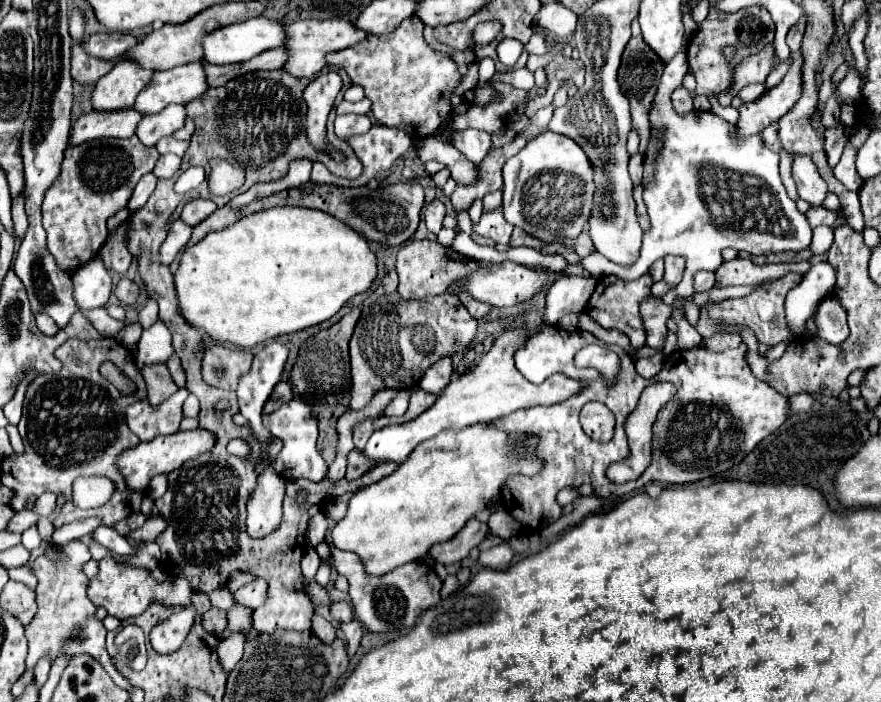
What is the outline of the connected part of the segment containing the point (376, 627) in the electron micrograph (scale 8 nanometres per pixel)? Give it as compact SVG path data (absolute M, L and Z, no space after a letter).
M326 534L326 542L332 552L332 566L338 574L344 574L350 582L350 598L354 606L354 614L362 622L362 626L372 634L386 634L386 632L406 632L410 630L422 612L438 604L440 600L440 588L442 580L436 576L436 572L422 560L408 562L384 576L368 576L364 572L364 562L360 556L354 556L354 552L344 552L332 546Z

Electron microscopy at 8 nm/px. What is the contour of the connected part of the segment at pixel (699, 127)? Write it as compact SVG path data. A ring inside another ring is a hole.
M678 52L664 68L664 74L660 78L652 108L648 110L650 126L656 132L662 132L660 136L660 156L656 156L656 172L652 180L644 188L644 202L648 208L650 216L650 230L644 232L642 238L642 250L640 258L632 266L617 265L600 252L592 252L590 256L582 258L582 266L588 270L590 276L600 278L600 276L620 276L620 280L634 280L640 278L642 274L648 272L648 268L664 256L682 256L686 258L686 272L679 285L670 290L662 300L671 305L678 296L684 296L690 300L694 296L692 288L692 276L698 270L710 270L716 272L716 268L722 264L720 252L724 248L734 248L740 252L750 252L750 254L770 254L770 252L800 252L806 250L812 242L812 228L802 212L798 212L796 202L788 198L786 188L780 180L778 174L778 152L768 148L762 140L760 134L756 136L740 136L738 128L714 112L684 112L678 114L672 104L670 104L670 86L682 84L684 74L688 72L688 60L686 52Z

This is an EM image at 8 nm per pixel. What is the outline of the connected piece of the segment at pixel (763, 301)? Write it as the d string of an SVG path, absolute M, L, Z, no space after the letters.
M790 272L784 278L768 284L768 286L760 286L756 288L752 294L744 296L744 298L730 298L730 300L722 300L718 304L712 304L710 308L702 308L702 316L698 322L698 332L702 334L702 338L710 338L712 334L716 334L716 322L724 320L724 322L732 322L738 326L748 326L756 332L756 338L760 344L768 344L768 346L776 346L782 340L786 340L790 336L790 330L786 326L786 318L784 318L784 298L786 292L790 288L794 288L798 282L802 280L802 274Z

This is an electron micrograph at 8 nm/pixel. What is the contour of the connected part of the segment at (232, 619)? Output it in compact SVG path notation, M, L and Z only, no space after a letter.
M232 608L228 610L228 630L222 638L230 636L234 630L250 630L252 628L252 610L250 608Z

